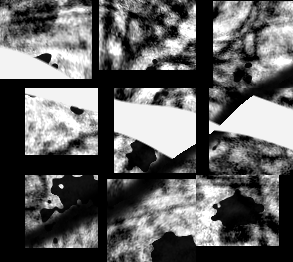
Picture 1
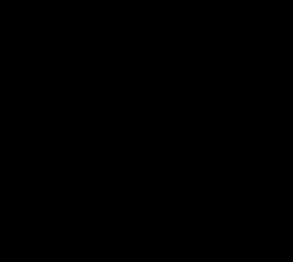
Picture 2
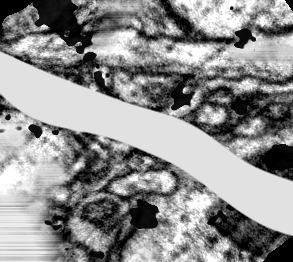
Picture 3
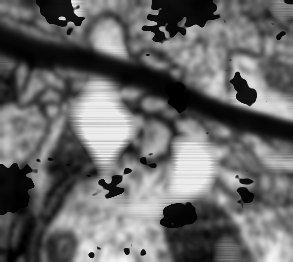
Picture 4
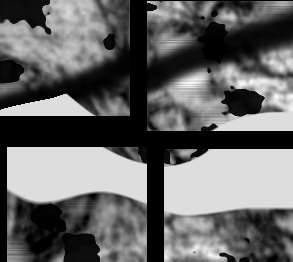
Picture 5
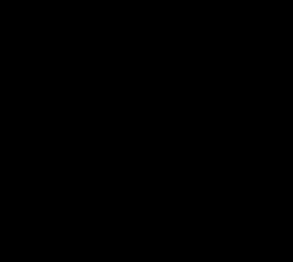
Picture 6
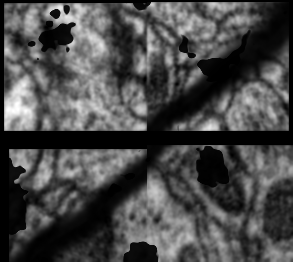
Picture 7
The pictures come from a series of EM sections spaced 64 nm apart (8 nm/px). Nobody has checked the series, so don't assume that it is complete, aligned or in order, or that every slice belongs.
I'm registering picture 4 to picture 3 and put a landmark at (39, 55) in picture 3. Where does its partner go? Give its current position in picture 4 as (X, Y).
(94, 41)

